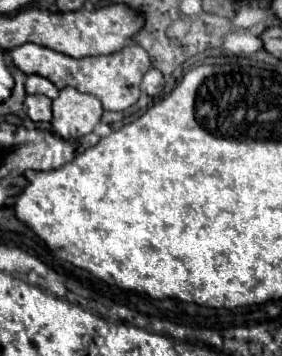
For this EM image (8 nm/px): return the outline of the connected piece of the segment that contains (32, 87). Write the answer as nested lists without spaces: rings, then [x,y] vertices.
[[[30,74],[30,76],[28,76],[26,92],[28,92],[28,94],[44,94],[44,96],[48,96],[48,98],[52,98],[52,100],[58,96],[58,88],[56,88],[50,80],[46,80],[46,78],[42,78],[42,76],[36,76],[36,74]]]

